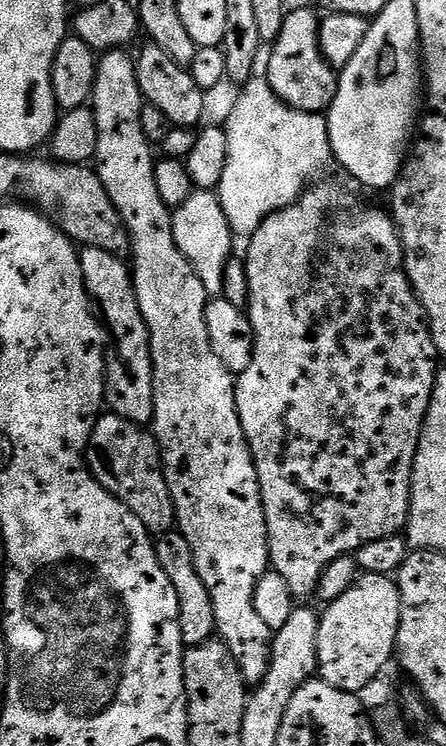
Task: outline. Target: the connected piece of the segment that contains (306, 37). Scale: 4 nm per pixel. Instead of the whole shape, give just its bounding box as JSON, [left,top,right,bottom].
[266,8,338,113]

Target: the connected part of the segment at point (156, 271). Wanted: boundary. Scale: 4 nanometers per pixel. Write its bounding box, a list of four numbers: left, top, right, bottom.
[90,50,274,686]

